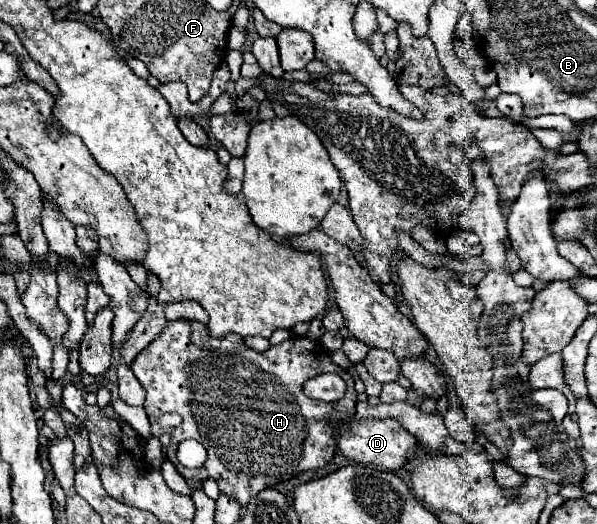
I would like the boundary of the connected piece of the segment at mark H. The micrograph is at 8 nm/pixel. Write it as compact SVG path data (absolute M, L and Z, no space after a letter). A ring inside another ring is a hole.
M169 321L163 329L159 339L151 341L145 347L135 363L133 373L147 391L147 399L143 403L147 417L151 421L151 433L155 437L169 433L171 443L167 447L167 459L177 467L177 471L185 479L205 481L215 479L219 491L227 497L233 497L239 505L247 505L251 497L259 491L275 487L281 481L297 477L305 471L315 471L325 467L337 449L333 425L327 425L329 419L335 423L343 423L349 419L349 413L355 415L357 391L353 389L353 377L345 373L341 367L333 365L327 351L321 347L319 341L311 341L309 337L289 337L283 343L269 347L265 353L257 353L243 345L239 335L225 335L223 339L215 339L207 335L207 327L199 321ZM321 373L337 373L343 377L347 385L347 393L337 403L323 403L305 397L301 391L303 383L309 377ZM163 413L179 413L183 423L173 429L163 429L157 421ZM185 439L195 439L205 443L207 447L207 461L199 469L185 469L177 461L177 445Z

